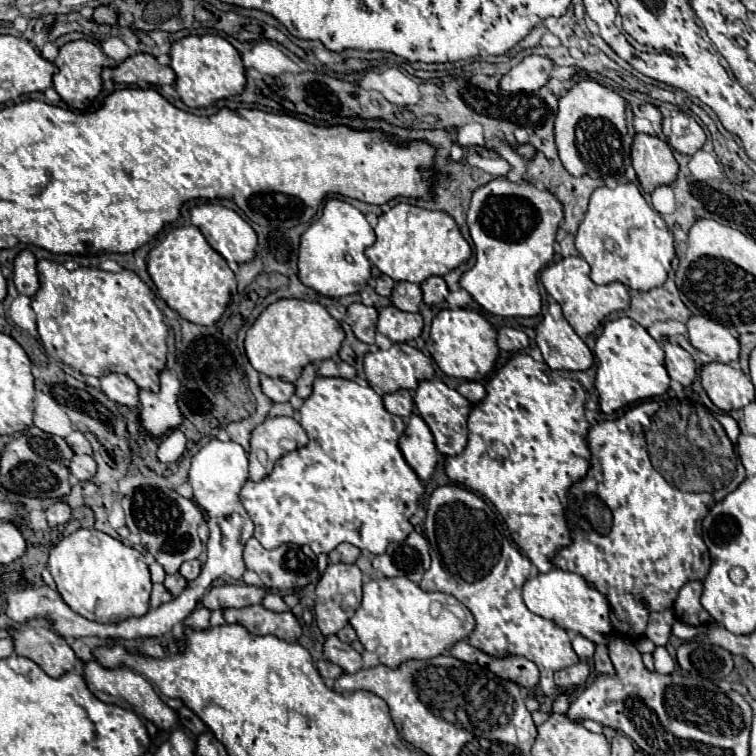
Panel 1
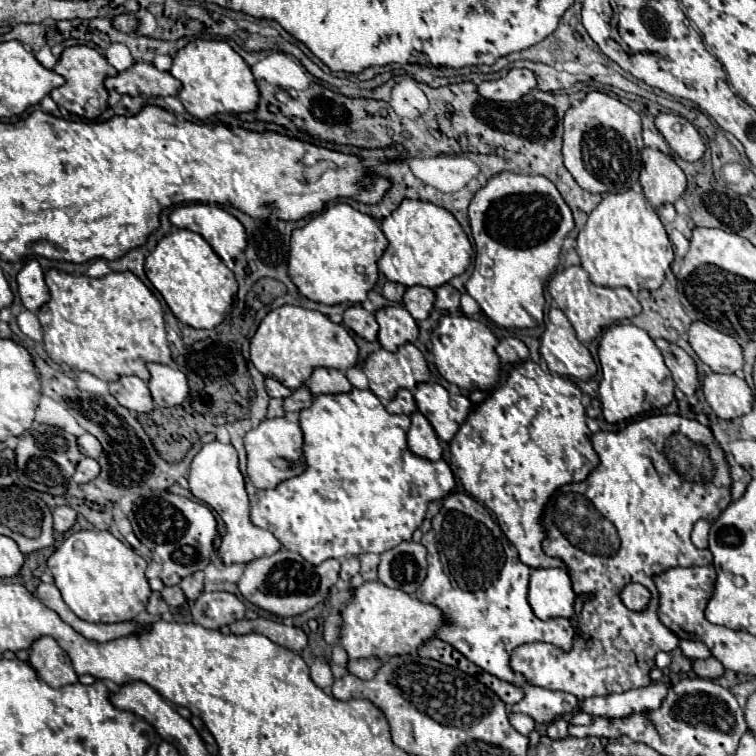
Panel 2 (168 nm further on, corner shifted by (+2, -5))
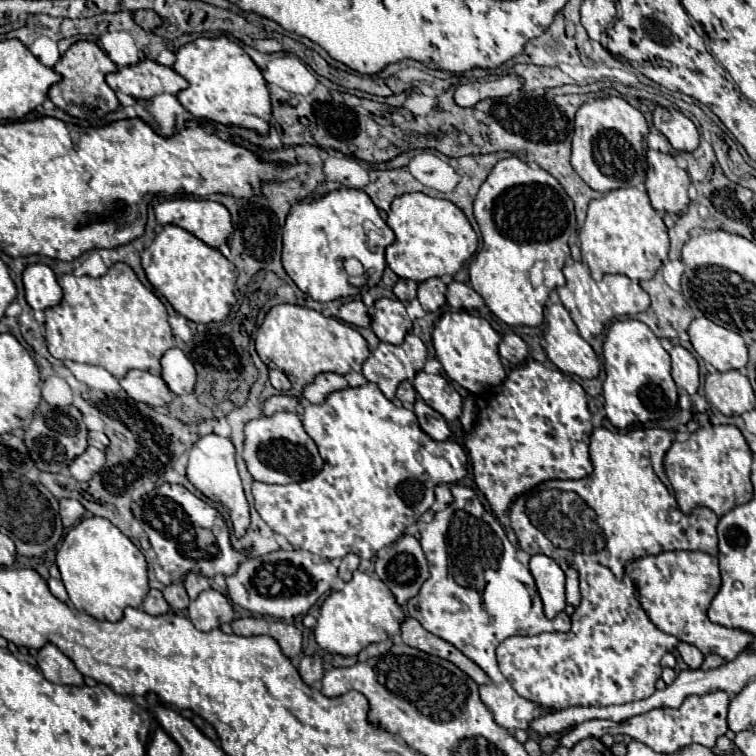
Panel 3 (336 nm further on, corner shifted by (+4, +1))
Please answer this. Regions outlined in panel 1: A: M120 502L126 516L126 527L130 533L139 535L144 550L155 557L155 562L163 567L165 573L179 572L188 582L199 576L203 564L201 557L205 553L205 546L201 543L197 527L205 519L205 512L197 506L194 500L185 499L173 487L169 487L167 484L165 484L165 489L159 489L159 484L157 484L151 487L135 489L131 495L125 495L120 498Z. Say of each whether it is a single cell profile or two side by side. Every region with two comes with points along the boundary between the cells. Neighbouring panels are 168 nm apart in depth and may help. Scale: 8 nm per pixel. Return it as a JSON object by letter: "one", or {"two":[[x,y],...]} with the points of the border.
{"A":{"two":[[200,559],[185,560],[178,568],[179,571]]}}

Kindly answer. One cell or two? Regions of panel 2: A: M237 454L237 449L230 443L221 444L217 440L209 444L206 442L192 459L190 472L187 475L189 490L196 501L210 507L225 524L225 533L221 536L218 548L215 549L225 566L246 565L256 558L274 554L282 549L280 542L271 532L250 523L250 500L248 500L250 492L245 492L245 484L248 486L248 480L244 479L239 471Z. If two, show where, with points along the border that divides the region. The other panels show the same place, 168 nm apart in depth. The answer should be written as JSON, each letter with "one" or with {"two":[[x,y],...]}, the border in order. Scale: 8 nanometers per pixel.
{"A":"one"}

